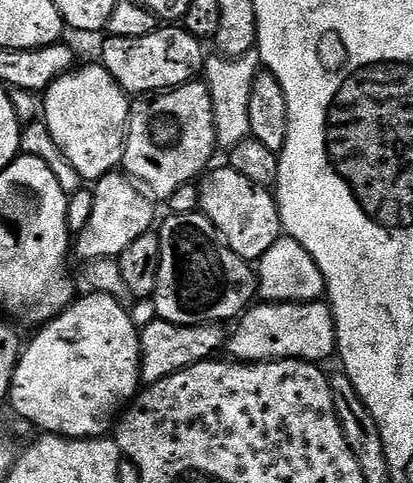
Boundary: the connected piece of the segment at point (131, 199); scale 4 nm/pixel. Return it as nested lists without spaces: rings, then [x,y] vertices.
[[[123,172],[107,173],[95,182],[92,198],[94,212],[90,214],[90,223],[86,223],[86,227],[82,227],[82,231],[74,237],[75,256],[77,253],[84,263],[108,258],[119,259],[122,251],[126,251],[126,247],[130,247],[138,235],[149,232],[157,220],[156,213],[152,210],[153,202]]]

